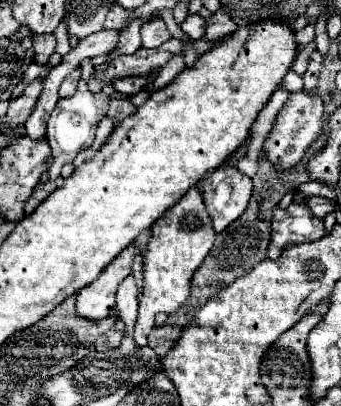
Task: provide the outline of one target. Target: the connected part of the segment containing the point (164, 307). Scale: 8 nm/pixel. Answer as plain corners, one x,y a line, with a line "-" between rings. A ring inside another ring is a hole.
196,186
190,188
188,194
178,204
166,210
166,214
158,218
150,230
152,234
146,244
144,262
142,262
142,268
144,268
142,300
140,300
138,320
134,326
134,342
140,348
148,346
148,334
154,328
154,316
158,312
172,314
186,302
186,298
190,296
190,278
194,270
202,264
206,254
210,252
216,238
212,220
206,212
206,206

